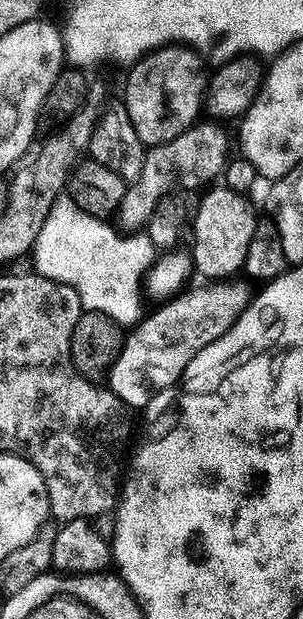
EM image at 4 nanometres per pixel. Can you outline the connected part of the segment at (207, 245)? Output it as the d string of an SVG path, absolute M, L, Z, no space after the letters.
M218 184L215 190L210 190L202 198L198 206L198 215L192 218L192 234L194 230L195 271L206 280L226 280L237 275L243 269L245 257L248 256L249 244L259 229L254 219L254 210L250 207L251 199L245 194L237 194Z

